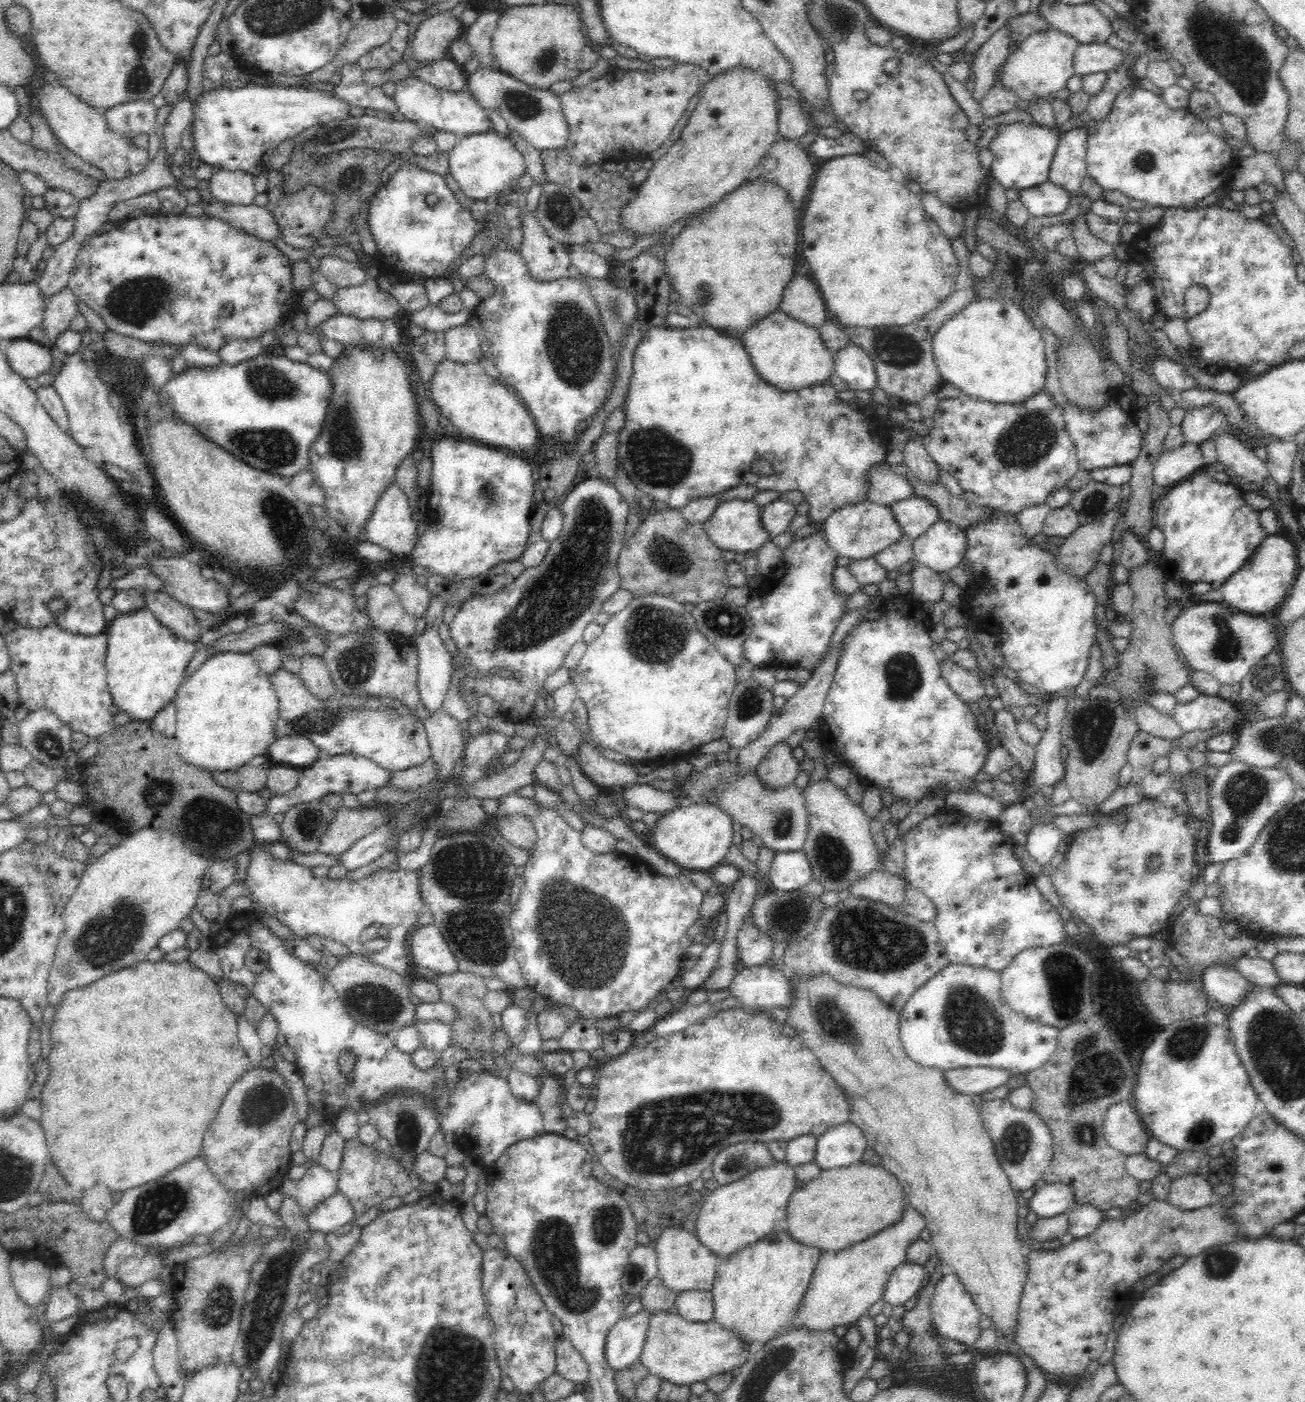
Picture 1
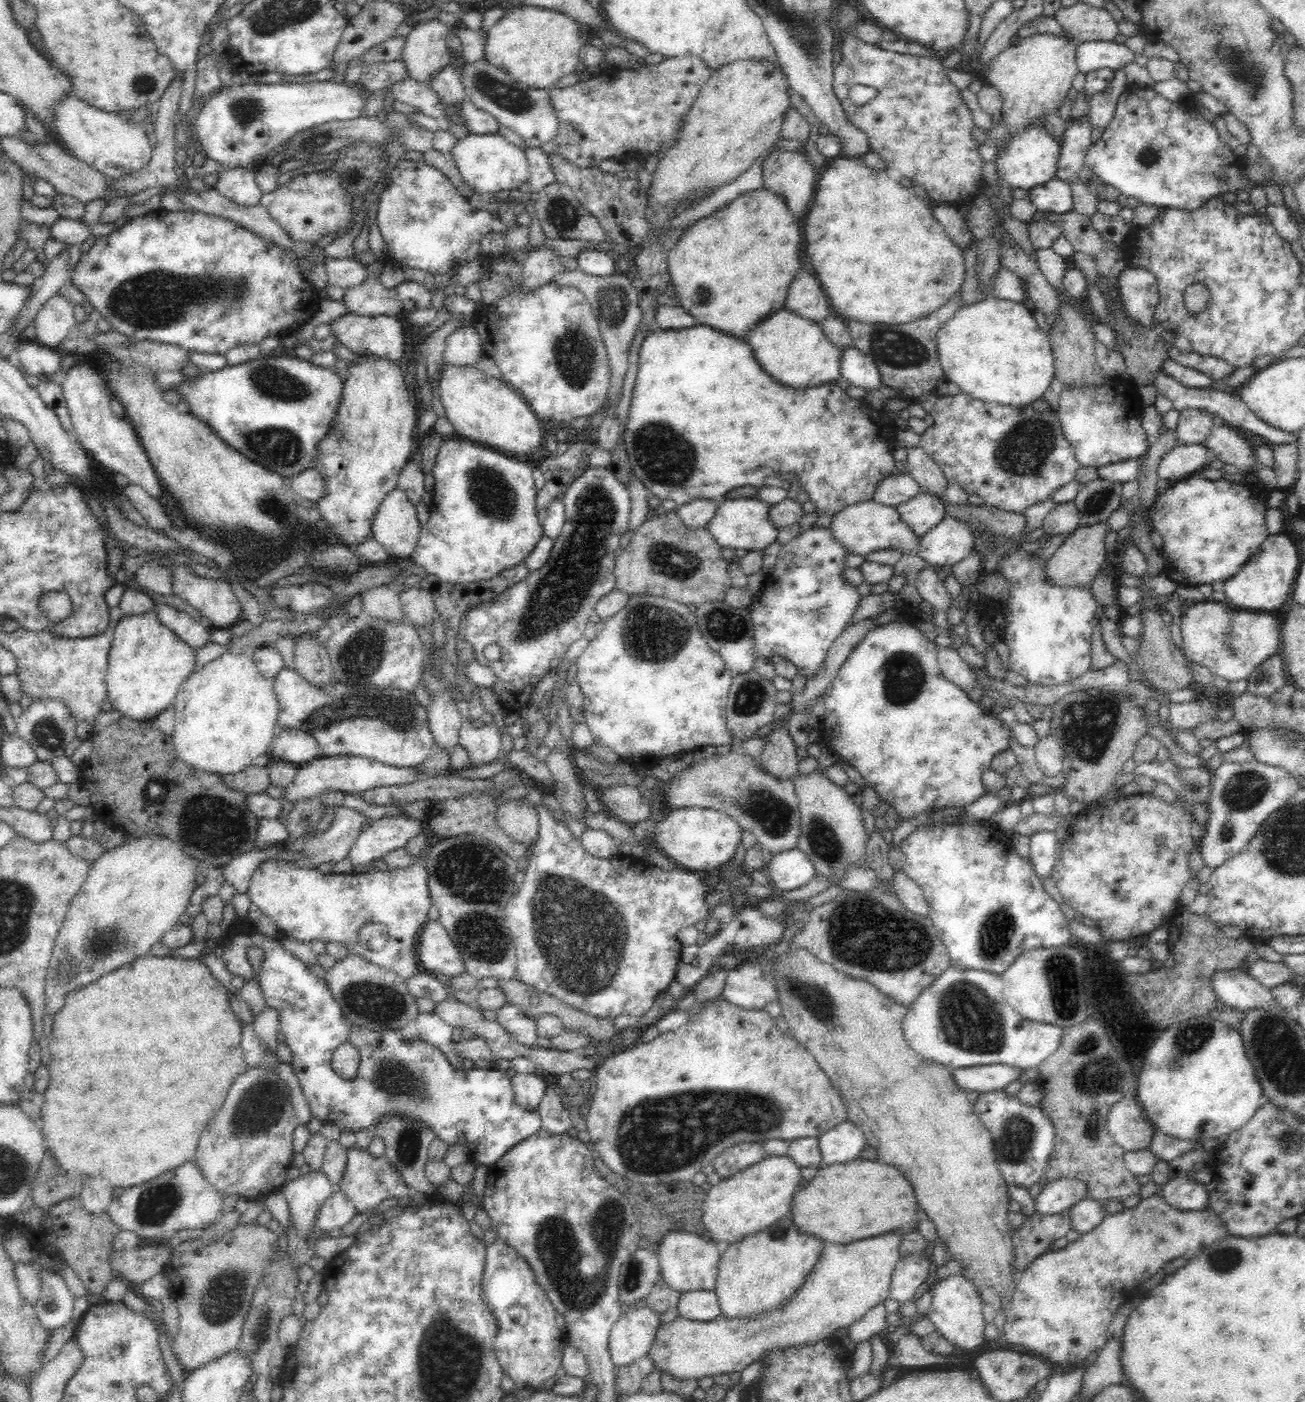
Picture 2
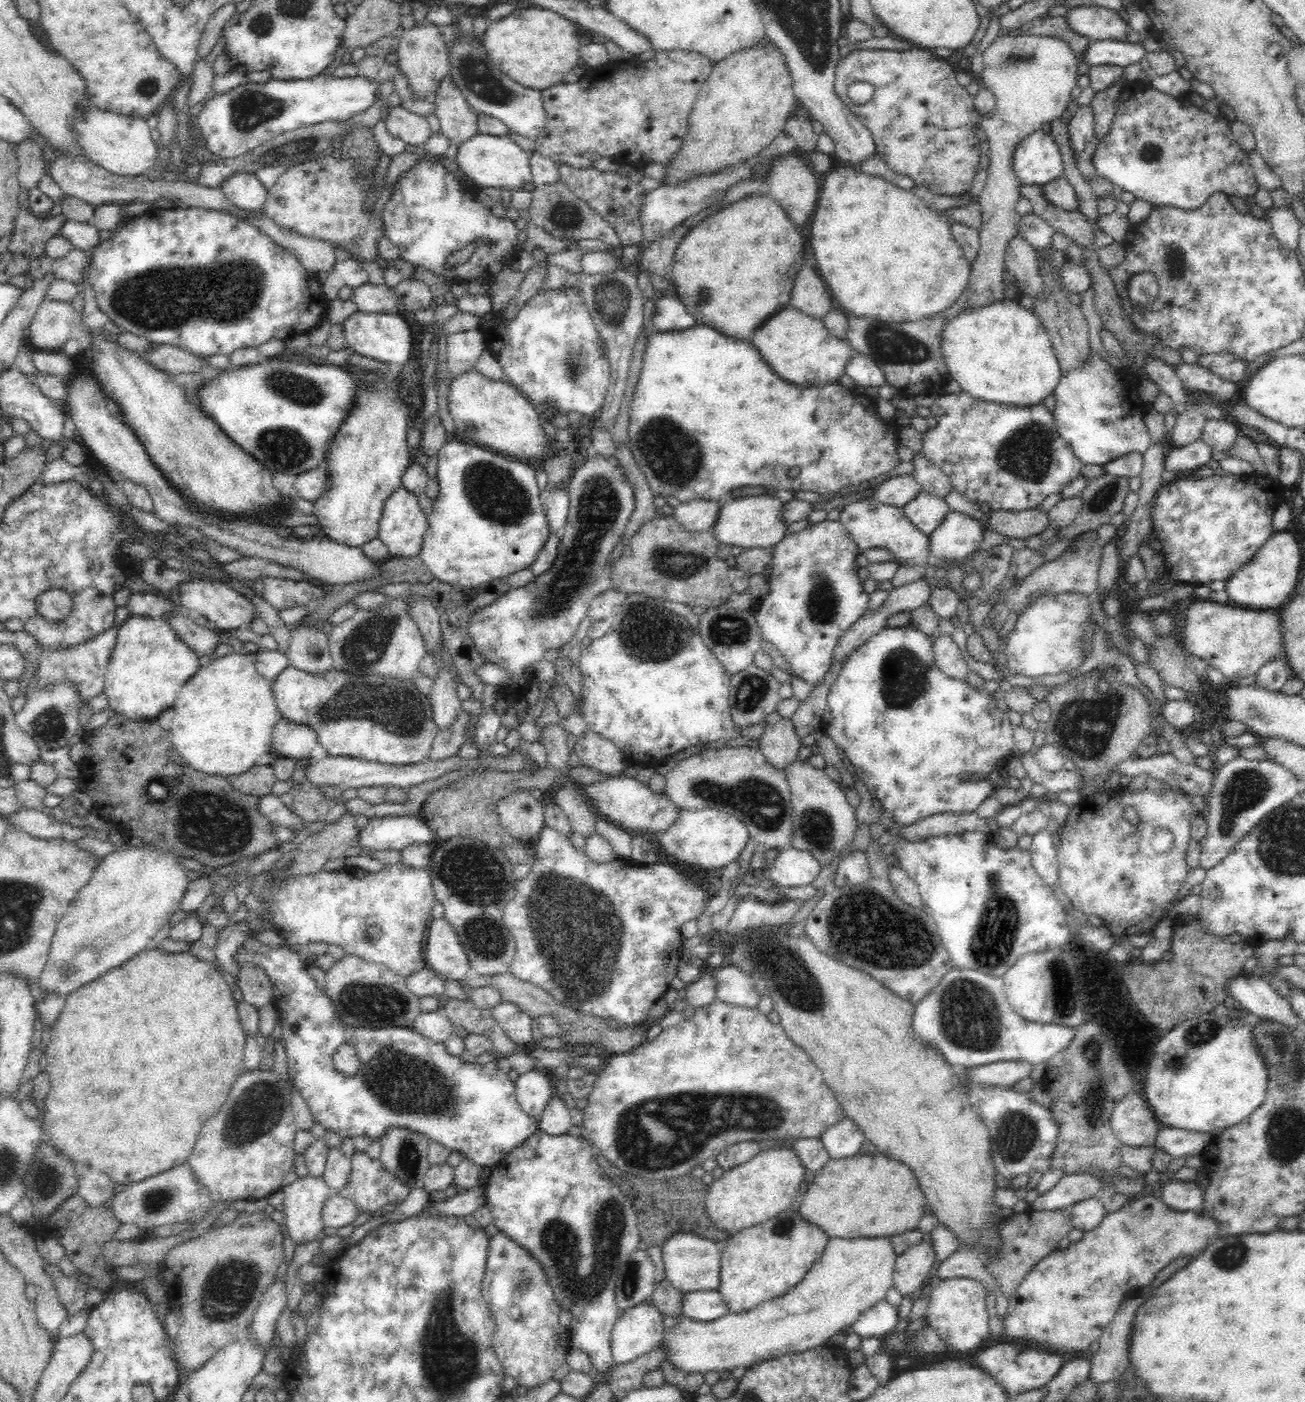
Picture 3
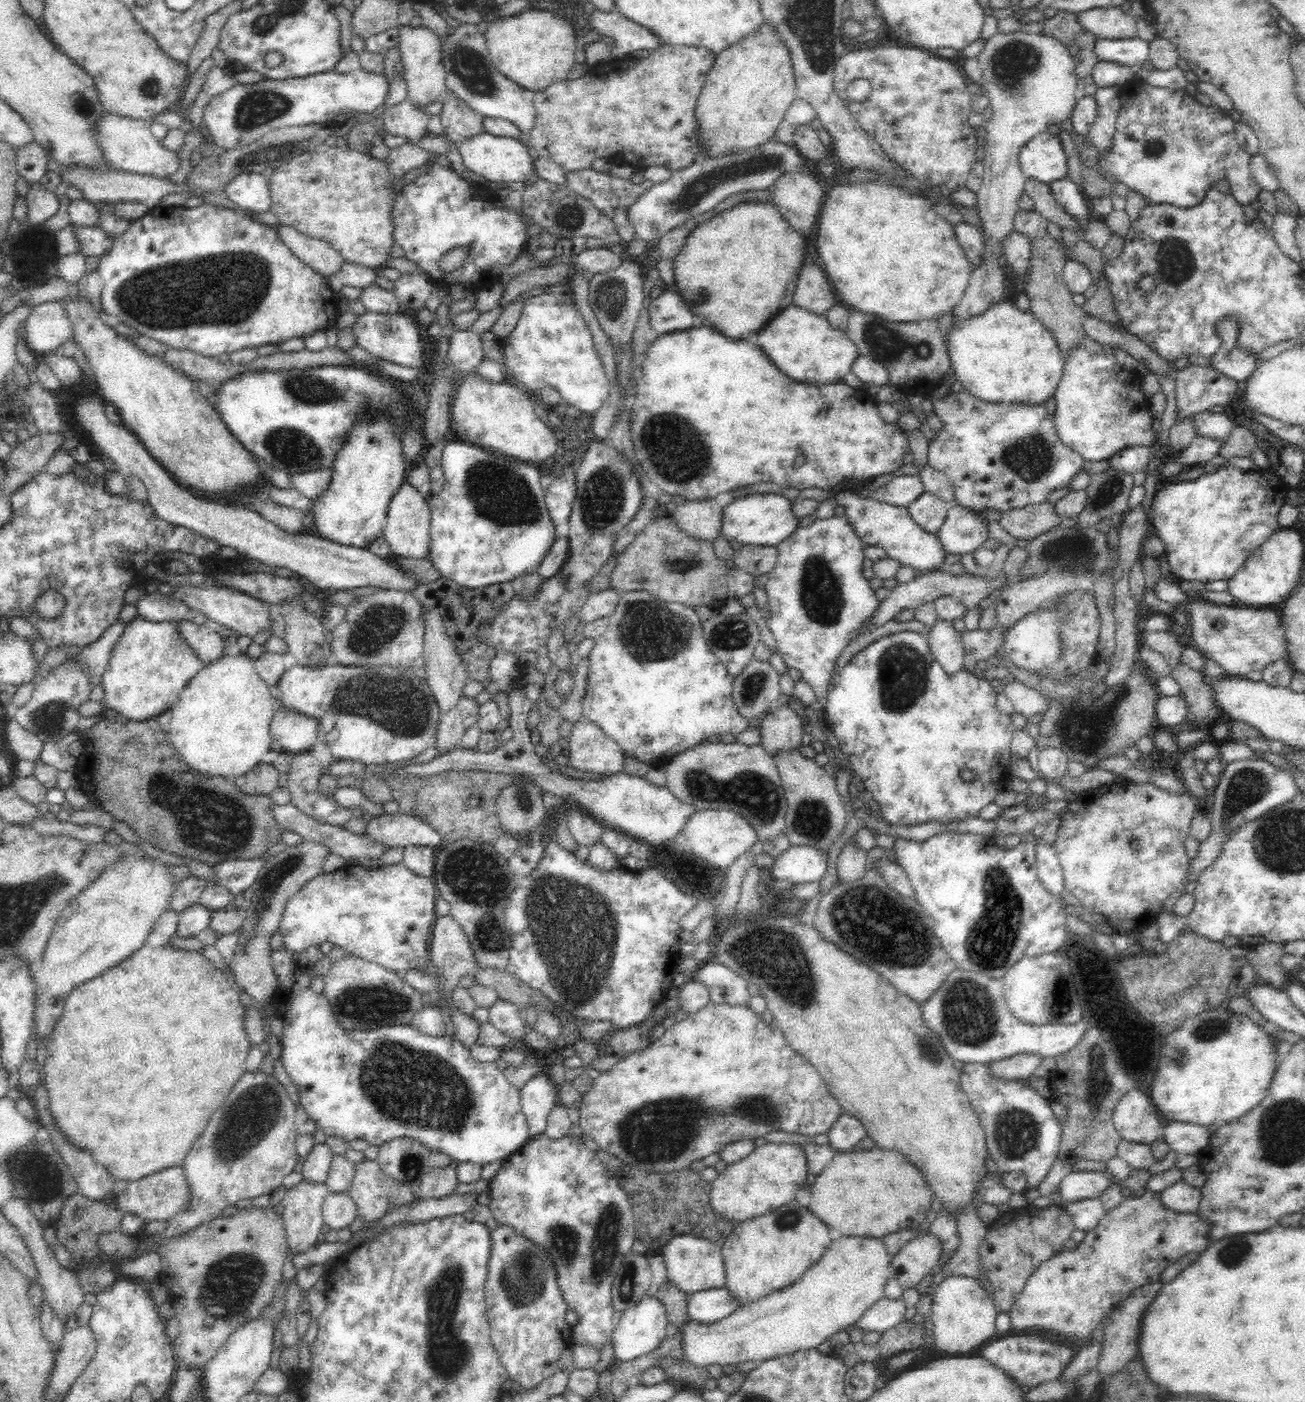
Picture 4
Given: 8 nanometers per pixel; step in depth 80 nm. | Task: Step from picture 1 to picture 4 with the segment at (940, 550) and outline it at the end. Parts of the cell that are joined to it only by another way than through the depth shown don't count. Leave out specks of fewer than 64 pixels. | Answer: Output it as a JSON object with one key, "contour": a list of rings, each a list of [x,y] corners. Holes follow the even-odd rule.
{"contour":[[[956,502],[950,505],[945,522],[935,534],[944,553],[956,555],[976,551],[988,539],[983,516]]]}

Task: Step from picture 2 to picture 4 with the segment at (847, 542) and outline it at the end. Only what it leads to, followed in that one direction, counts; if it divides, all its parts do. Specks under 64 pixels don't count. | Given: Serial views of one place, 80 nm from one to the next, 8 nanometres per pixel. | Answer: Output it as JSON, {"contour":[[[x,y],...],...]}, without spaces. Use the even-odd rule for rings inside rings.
{"contour":[[[840,492],[838,496],[850,496],[844,507],[846,520],[853,532],[859,537],[863,546],[876,546],[887,552],[887,556],[896,560],[901,566],[912,566],[921,574],[942,569],[946,556],[935,533],[925,532],[916,525],[906,507],[885,504],[870,498],[854,498],[854,493]]]}

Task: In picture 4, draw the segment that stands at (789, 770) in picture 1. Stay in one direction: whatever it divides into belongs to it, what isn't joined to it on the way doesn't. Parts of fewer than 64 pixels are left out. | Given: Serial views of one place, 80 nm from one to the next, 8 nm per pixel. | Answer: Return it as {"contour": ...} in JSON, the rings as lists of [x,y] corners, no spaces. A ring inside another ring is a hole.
{"contour":[[[787,704],[768,711],[761,722],[760,744],[772,758],[802,746],[804,732],[800,725],[800,713],[790,709]]]}

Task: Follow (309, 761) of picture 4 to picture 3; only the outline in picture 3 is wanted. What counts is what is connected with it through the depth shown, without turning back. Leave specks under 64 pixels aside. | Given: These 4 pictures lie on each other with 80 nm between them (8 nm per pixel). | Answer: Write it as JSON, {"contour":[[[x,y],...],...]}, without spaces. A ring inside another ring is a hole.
{"contour":[[[307,759],[296,761],[296,768],[293,772],[292,783],[294,787],[291,790],[293,796],[292,811],[304,821],[304,824],[322,820],[322,815],[318,814],[318,807],[326,804],[328,798],[315,786],[309,786],[305,780]]]}

